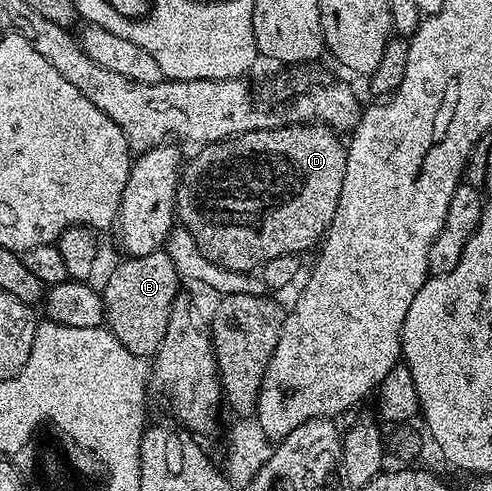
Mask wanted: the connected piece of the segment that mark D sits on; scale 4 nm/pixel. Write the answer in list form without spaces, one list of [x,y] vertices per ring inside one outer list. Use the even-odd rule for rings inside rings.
[[[300,123],[289,126],[261,127],[259,131],[249,131],[243,135],[234,135],[230,139],[221,139],[218,143],[207,143],[199,150],[202,152],[191,163],[189,160],[181,168],[178,192],[174,198],[176,219],[192,235],[200,253],[208,261],[214,262],[226,270],[254,273],[265,267],[268,261],[272,261],[281,255],[298,255],[303,253],[302,251],[308,250],[309,247],[317,248],[320,240],[329,231],[332,225],[332,217],[336,217],[336,205],[340,205],[340,189],[344,189],[347,144],[341,134],[331,131],[328,127],[312,123]]]

